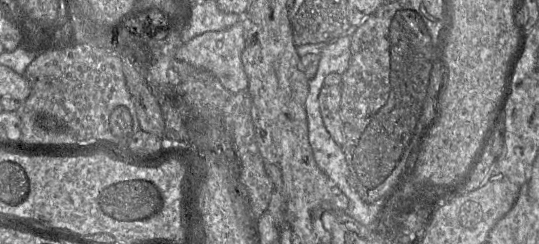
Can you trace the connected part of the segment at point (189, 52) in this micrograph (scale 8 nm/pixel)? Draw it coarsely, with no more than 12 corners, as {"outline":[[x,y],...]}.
{"outline":[[245,19],[193,38],[176,59],[211,72],[226,90],[248,88]]}

